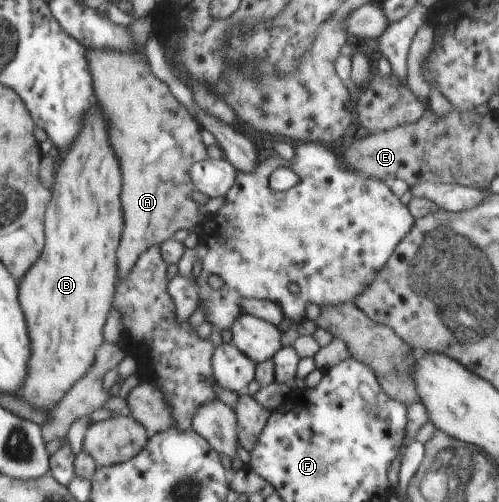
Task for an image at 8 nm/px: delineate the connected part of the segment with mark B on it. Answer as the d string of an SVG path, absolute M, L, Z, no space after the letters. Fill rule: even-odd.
M99 104L86 113L82 128L81 136L75 140L57 172L53 204L49 204L45 220L45 256L41 256L37 268L33 268L33 272L29 272L19 282L20 302L32 334L32 358L26 384L17 396L46 414L51 414L53 408L68 395L69 390L94 366L97 352L104 344L103 328L109 310L115 306L119 284L118 249L125 228L124 206L121 204L121 164L109 142L109 121Z

